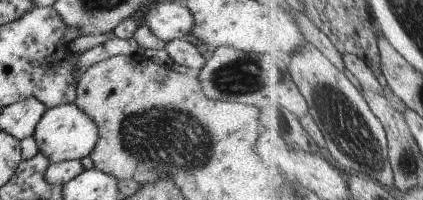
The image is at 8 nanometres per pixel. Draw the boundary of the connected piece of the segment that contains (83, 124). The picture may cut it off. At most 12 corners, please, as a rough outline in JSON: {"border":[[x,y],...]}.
{"border":[[74,103],[45,109],[31,137],[49,164],[79,161],[94,122]]}

